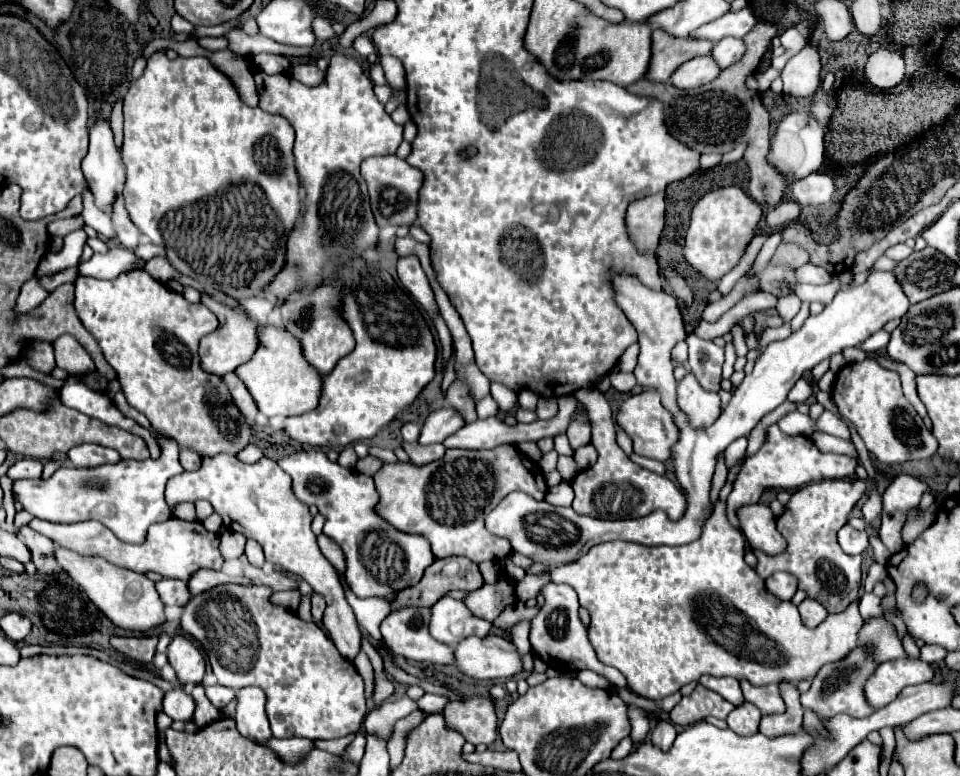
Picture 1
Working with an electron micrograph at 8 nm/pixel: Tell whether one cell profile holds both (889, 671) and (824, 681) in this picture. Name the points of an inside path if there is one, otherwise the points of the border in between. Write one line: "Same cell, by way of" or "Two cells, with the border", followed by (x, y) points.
Two cells, with the border (874, 709), (865, 698), (864, 685), (867, 681), (867, 678), (870, 677), (870, 675), (875, 671), (876, 665)

